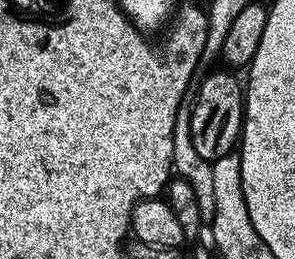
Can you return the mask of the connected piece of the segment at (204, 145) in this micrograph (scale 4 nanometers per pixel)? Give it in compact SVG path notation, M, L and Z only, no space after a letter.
M212 69L203 76L200 88L196 91L196 104L192 107L192 120L188 131L192 134L192 147L196 155L205 161L223 159L233 154L244 125L245 88L228 69Z

